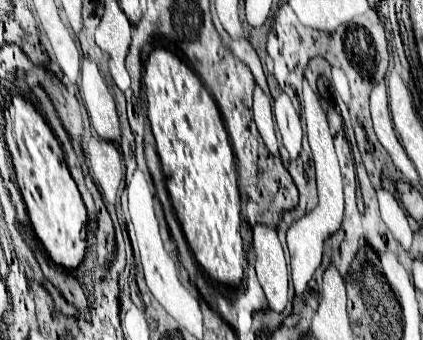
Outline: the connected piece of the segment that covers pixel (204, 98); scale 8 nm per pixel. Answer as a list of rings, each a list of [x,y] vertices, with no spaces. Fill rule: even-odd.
[[[170,50],[150,52],[144,68],[148,118],[166,176],[168,194],[198,264],[218,282],[238,286],[244,276],[240,194],[234,152],[220,110],[200,78]]]

